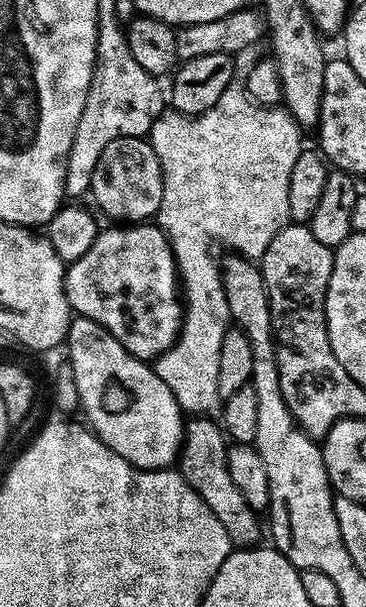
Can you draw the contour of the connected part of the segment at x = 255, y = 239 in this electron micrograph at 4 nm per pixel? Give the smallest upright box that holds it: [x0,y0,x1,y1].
[147,83,303,416]

